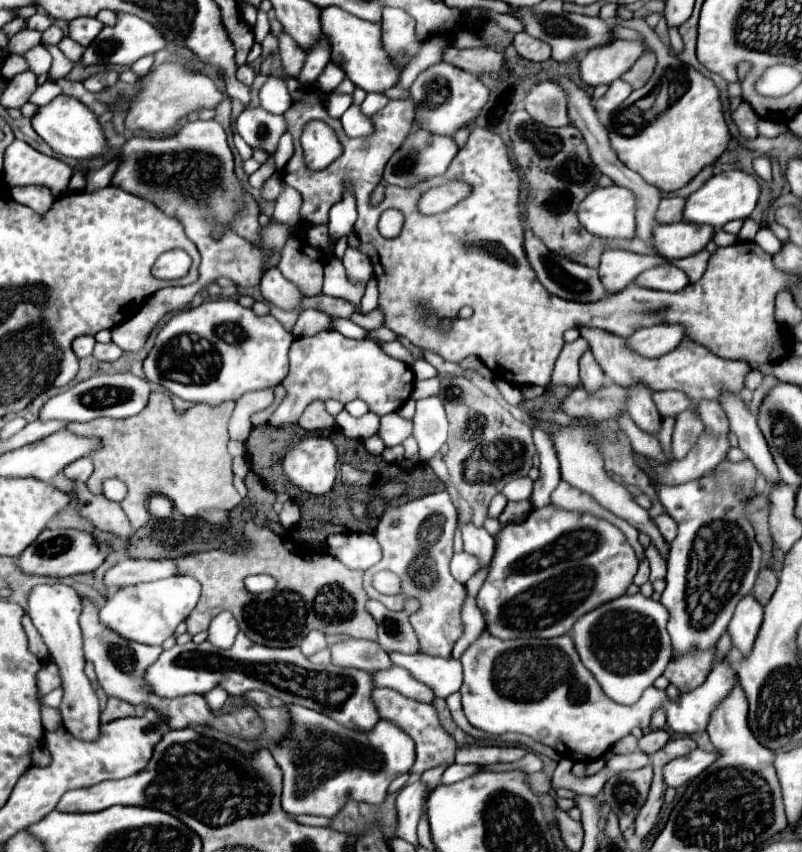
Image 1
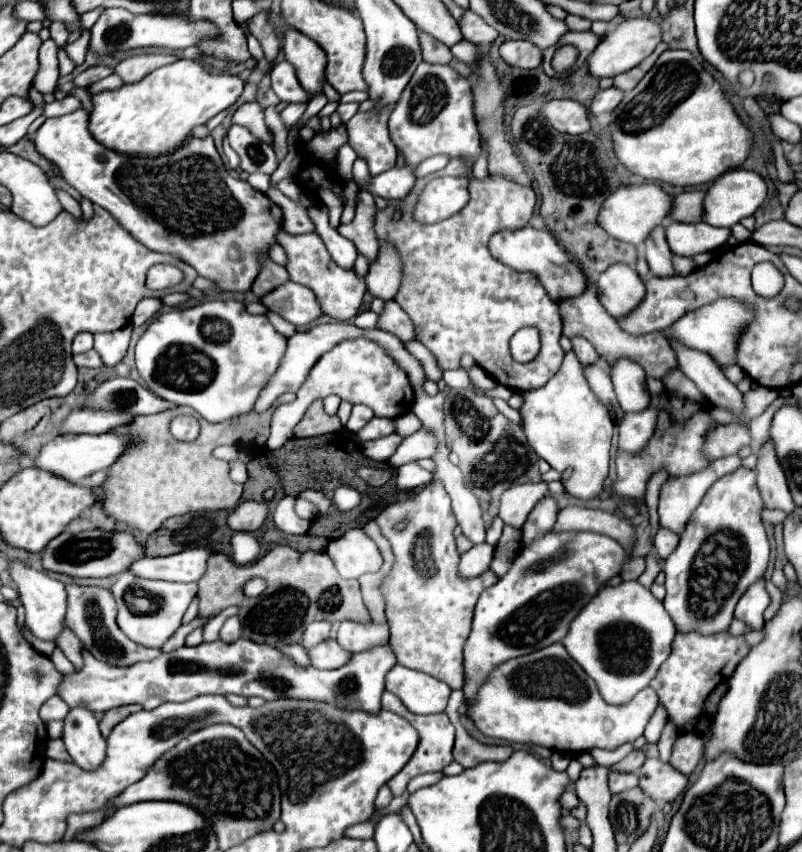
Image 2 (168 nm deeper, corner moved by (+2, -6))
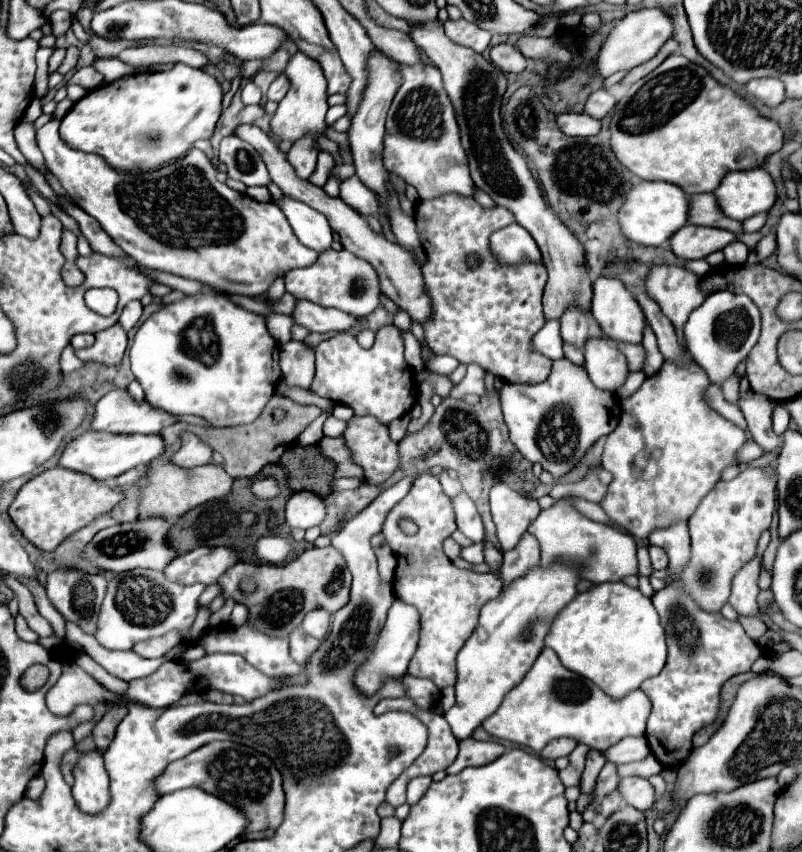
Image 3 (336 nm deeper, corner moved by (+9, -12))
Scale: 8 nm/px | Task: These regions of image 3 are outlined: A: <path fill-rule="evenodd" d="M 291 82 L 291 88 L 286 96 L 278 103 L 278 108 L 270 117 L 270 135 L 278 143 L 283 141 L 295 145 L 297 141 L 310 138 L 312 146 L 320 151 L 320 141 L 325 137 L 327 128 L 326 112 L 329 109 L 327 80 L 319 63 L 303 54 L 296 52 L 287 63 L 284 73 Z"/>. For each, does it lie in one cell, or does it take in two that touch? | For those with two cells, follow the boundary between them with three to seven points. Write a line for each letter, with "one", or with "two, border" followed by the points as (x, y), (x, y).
A: one

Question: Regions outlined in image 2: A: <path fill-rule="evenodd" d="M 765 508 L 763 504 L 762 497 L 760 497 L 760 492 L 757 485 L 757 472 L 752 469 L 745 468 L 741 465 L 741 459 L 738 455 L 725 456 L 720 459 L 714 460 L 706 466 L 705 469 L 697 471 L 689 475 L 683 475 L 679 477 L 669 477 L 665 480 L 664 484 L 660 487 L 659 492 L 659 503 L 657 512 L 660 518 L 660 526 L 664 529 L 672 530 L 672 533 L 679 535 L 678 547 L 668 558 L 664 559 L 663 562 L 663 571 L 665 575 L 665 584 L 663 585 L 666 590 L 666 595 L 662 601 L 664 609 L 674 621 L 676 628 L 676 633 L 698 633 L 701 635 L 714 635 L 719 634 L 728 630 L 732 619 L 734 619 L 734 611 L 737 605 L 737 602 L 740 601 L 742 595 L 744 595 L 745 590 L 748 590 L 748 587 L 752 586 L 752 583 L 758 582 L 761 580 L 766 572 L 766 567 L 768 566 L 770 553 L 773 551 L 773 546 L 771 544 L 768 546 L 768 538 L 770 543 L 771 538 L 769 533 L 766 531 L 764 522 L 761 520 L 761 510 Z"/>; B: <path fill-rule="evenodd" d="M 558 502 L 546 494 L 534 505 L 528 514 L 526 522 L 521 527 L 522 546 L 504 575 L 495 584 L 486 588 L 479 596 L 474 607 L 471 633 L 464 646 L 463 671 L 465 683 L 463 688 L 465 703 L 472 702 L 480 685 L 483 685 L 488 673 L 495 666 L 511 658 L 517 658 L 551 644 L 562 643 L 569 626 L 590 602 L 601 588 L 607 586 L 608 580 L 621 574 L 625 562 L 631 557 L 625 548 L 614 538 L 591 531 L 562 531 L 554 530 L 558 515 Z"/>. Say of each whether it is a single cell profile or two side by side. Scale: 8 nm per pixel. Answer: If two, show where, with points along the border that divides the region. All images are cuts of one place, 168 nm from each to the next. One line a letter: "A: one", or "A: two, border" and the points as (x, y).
A: two, border (741, 465), (722, 475), (703, 494), (678, 534)
B: two, border (553, 529), (538, 536), (523, 544)

